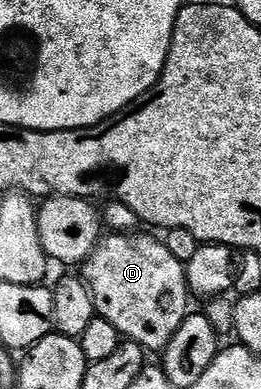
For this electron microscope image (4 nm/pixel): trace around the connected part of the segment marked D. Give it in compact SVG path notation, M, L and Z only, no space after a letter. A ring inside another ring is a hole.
M106 234L99 240L93 254L81 265L80 275L90 288L94 299L94 311L101 319L112 322L116 326L119 337L129 343L138 344L147 353L161 354L165 352L168 342L172 342L172 334L180 330L186 321L192 293L186 286L186 266L172 256L161 239L153 240L143 234Z

